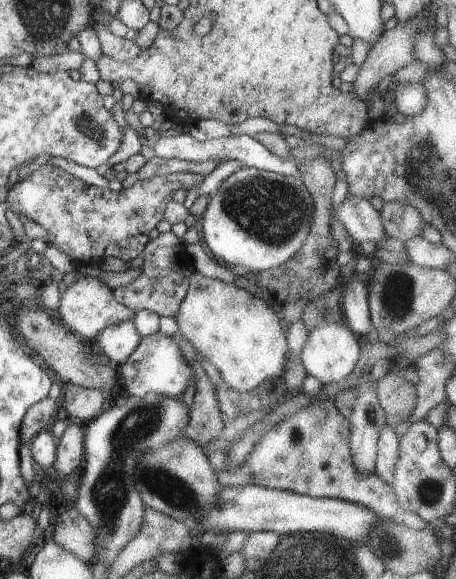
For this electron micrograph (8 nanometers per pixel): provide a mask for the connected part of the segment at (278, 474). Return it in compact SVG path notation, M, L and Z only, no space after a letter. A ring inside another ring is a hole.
M332 399L312 402L274 425L262 441L256 441L246 462L258 486L346 500L369 507L380 518L399 519L402 507L392 486L376 473L359 474L355 470L349 435L349 421L340 415Z

